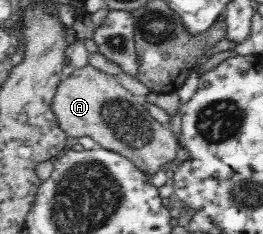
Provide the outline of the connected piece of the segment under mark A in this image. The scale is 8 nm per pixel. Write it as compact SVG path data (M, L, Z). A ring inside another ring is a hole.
M88 64L82 68L75 68L74 72L70 72L67 77L63 77L58 83L54 98L52 98L52 111L56 115L58 126L68 136L77 139L80 136L90 136L96 146L129 158L149 176L176 159L176 150L178 150L176 137L167 125L163 125L150 116L148 108L146 108L145 98L134 96L129 90L122 88L113 75L98 70L92 65Z

